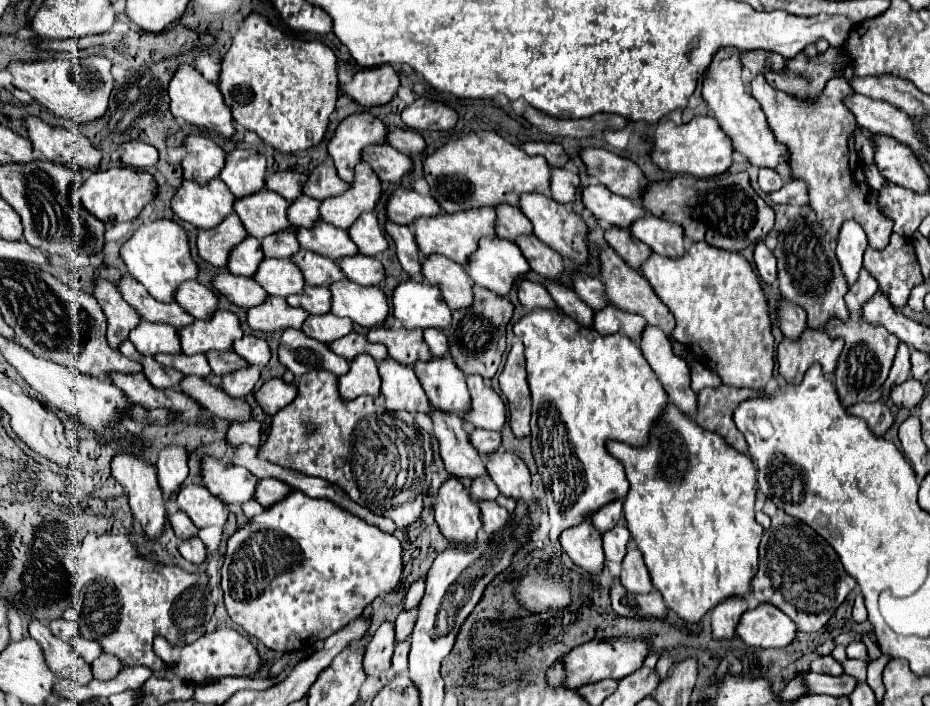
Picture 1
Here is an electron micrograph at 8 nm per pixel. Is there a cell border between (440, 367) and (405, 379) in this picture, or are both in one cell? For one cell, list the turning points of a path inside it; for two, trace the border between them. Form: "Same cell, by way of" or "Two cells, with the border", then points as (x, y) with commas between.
Two cells, with the border (413, 367), (432, 407)

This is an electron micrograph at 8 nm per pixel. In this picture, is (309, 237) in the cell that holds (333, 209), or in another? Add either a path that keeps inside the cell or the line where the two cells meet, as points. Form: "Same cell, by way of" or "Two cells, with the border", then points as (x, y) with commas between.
Two cells, with the border (320, 219), (323, 219), (325, 222), (328, 222), (329, 224), (332, 224), (334, 227), (342, 228), (344, 231), (347, 231)

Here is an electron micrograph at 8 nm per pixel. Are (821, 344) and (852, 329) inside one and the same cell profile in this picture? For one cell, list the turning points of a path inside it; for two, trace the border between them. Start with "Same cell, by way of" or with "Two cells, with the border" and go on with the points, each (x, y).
Two cells, with the border (824, 328), (830, 337), (843, 337), (844, 340), (843, 351), (841, 352), (839, 359), (837, 360), (837, 365), (833, 377)

